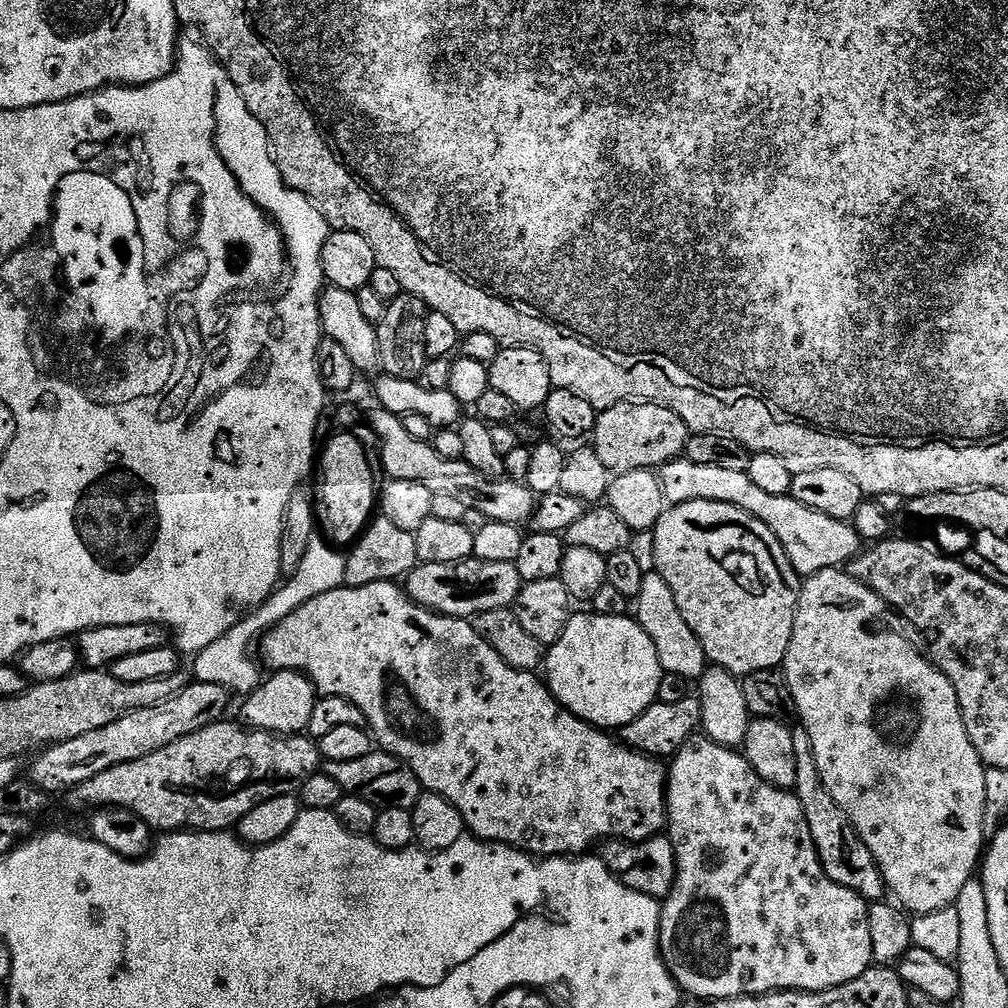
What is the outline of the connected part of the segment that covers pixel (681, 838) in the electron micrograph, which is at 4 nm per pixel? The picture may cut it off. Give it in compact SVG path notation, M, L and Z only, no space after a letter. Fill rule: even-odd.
M703 734L693 736L677 756L671 757L667 774L666 835L672 841L676 855L676 882L660 909L660 957L676 979L681 993L688 995L689 992L704 1000L728 1002L738 996L765 996L768 992L825 992L846 982L854 982L854 978L866 974L866 970L873 967L869 901L854 894L854 890L846 890L846 886L838 886L838 882L831 880L822 870L814 838L810 838L810 826L806 826L806 814L802 814L802 802L798 802L795 791L762 782L762 778L758 778L758 770L754 770L754 766L750 766L747 758L737 749L722 746Z

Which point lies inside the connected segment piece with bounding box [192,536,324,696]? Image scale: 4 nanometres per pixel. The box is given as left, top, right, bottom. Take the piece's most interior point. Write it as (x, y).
(228, 662)

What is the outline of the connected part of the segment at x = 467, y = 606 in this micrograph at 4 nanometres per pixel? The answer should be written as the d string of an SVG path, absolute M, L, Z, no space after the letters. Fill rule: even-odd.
M469 558L457 564L417 563L416 569L406 578L408 597L418 606L439 616L456 616L460 620L482 614L486 610L512 608L522 587L515 564L510 562L482 562Z

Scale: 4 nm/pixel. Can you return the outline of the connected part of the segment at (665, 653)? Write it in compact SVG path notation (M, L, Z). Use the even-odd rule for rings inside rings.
M655 570L645 571L642 590L634 598L634 619L642 626L642 630L646 630L646 634L650 634L650 642L654 642L654 646L658 650L658 662L665 672L678 674L689 682L699 681L700 677L704 675L705 668L709 667L710 661L702 650L702 642L698 642L694 630L690 630L690 626L686 626L686 618L682 618L682 610L678 610L678 602L674 602L674 590L670 590L670 586L666 586L666 578L659 576Z

